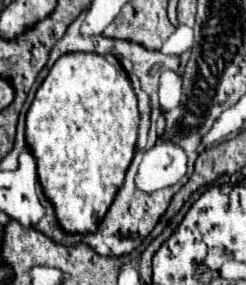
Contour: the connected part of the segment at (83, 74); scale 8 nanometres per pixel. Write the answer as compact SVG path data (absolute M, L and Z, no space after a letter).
M66 53L52 65L48 77L36 91L36 97L26 115L26 143L36 157L40 185L46 197L54 203L56 217L66 231L96 231L132 161L138 123L138 97L128 75L122 73L116 61L96 53Z

